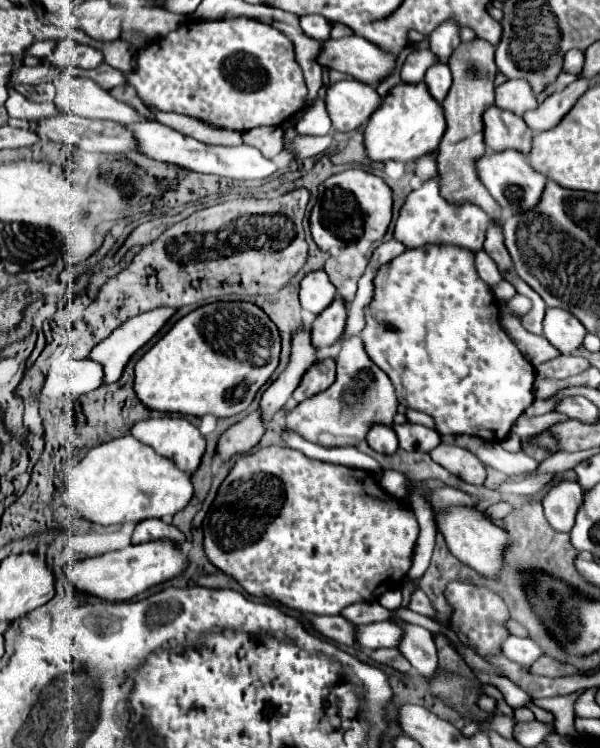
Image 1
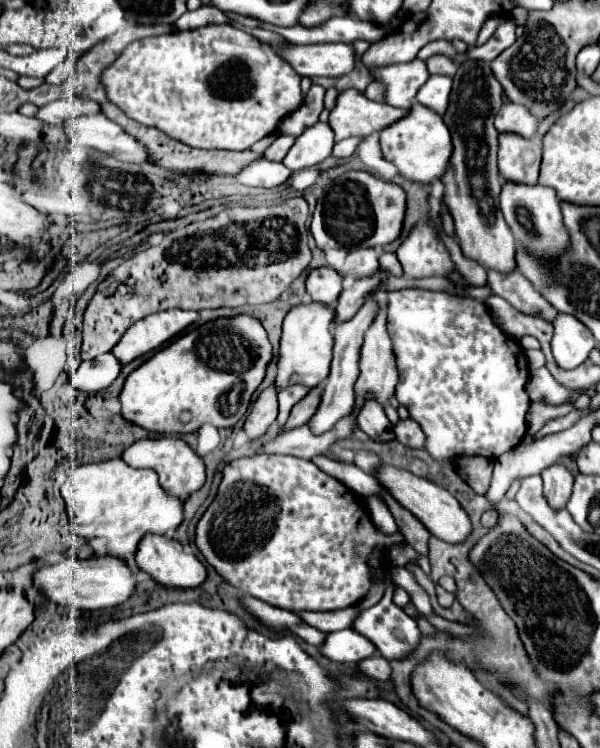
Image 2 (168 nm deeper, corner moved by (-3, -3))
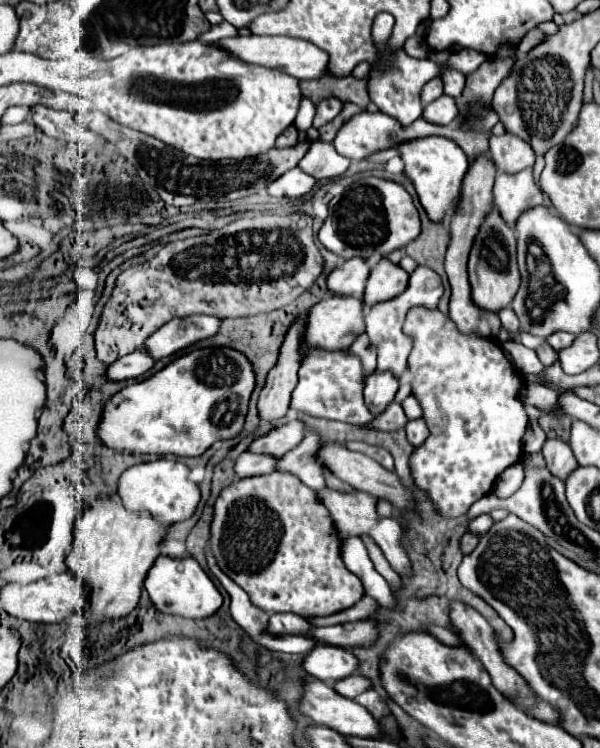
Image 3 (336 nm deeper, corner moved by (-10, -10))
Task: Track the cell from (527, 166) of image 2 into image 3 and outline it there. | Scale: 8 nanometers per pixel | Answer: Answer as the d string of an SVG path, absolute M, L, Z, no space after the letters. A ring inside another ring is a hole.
M532 168L518 174L498 174L494 184L494 206L508 226L514 226L522 212L544 202L540 188L532 178Z

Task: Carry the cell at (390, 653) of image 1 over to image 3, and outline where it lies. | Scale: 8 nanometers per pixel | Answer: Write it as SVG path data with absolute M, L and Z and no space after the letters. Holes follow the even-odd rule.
M352 674L352 676L348 676L348 678L342 678L342 680L338 680L336 684L334 684L334 690L338 692L338 694L342 694L344 698L356 698L358 694L362 694L362 692L366 692L370 688L370 682L368 682L368 678L362 678L362 676L358 676L358 674Z

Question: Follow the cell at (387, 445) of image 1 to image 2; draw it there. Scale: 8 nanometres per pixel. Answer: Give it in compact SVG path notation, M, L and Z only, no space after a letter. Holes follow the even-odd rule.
M367 401L363 405L363 411L359 413L359 429L365 431L375 441L395 439L391 421L387 419L383 407L379 407L379 403L375 403L375 401Z

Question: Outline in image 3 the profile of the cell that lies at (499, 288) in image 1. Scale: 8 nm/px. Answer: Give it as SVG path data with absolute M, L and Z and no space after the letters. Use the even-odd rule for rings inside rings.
M380 258L380 262L370 272L364 292L364 302L372 306L374 302L390 300L402 294L406 286L408 286L408 272L400 268L400 264L394 264L388 258Z

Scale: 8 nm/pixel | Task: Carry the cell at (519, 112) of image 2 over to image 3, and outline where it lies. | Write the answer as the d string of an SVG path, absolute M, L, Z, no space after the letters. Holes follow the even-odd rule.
M512 134L492 136L490 154L496 170L504 174L516 174L524 168L534 166L534 150L530 150L530 144L514 138Z

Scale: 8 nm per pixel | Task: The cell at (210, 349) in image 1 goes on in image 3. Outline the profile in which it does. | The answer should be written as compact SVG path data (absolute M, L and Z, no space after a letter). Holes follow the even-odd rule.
M230 348L194 350L174 360L144 382L136 382L108 398L96 436L116 454L174 454L194 458L216 440L242 432L248 400L254 390L250 362Z

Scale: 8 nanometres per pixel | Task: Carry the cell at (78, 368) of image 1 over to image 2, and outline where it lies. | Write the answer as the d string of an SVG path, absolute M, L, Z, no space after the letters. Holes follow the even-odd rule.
M103 353L93 361L83 361L79 369L71 371L71 385L77 391L97 393L107 389L119 375L121 365L113 359L111 353Z

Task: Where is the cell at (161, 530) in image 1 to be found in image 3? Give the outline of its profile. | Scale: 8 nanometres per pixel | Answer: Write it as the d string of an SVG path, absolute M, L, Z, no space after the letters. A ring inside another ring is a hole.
M158 556L148 570L146 582L144 582L152 604L164 612L174 616L184 616L192 620L202 620L218 612L222 606L222 594L212 584L210 576L200 568L200 564L194 558L168 558Z

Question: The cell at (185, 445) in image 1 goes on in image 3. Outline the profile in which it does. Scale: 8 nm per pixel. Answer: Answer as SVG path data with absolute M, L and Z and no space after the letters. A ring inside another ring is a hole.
M168 458L132 466L122 474L122 478L118 482L118 490L116 490L118 500L128 512L146 510L146 512L150 512L152 518L156 518L164 526L184 522L194 514L194 510L200 502L200 490L194 482L188 480L188 472L190 472L188 466L184 466L178 460L168 460Z

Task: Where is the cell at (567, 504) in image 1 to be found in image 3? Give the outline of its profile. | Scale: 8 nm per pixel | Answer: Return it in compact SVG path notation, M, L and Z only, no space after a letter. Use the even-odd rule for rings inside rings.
M550 438L550 440L546 440L546 444L544 444L544 448L542 448L542 456L544 456L544 460L546 460L548 470L550 470L554 476L562 478L562 480L566 480L566 474L570 474L570 470L574 470L574 466L578 466L578 462L576 462L576 458L574 458L574 452L572 452L570 446L568 446L564 440L560 440L560 438Z

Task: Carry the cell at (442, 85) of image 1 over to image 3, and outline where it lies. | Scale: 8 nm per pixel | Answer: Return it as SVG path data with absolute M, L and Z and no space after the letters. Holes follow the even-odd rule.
M450 96L438 98L430 106L424 106L424 112L422 112L422 118L426 122L440 124L440 126L450 124L456 116L458 116L458 106L456 106L456 100L450 98Z

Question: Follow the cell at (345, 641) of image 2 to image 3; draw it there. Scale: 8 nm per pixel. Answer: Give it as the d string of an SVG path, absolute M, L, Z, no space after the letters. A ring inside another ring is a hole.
M316 644L312 652L304 658L302 668L318 680L336 682L346 676L352 676L358 668L358 660L354 660L354 654L348 654L348 650L344 648Z

